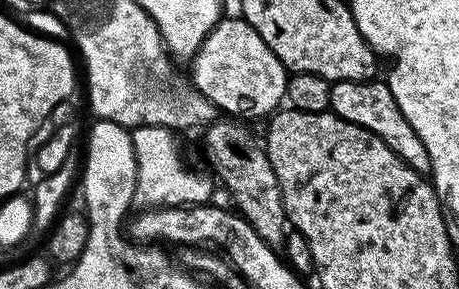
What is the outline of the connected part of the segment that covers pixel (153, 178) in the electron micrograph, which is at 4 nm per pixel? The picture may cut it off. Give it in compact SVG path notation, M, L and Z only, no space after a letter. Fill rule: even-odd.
M142 125L131 132L132 151L136 151L136 191L132 201L143 209L180 209L191 205L204 205L211 200L215 182L209 176L186 166L178 150L179 139L172 129L164 126Z

